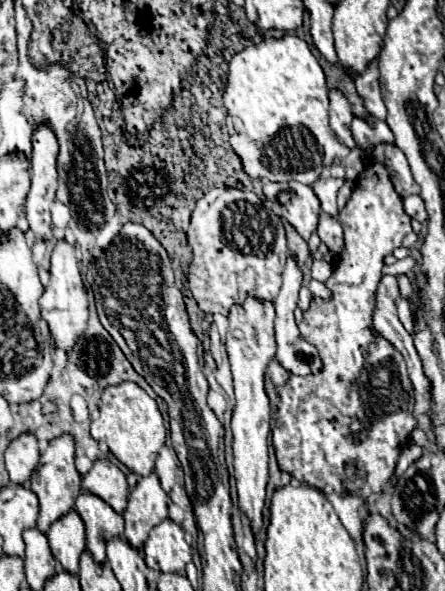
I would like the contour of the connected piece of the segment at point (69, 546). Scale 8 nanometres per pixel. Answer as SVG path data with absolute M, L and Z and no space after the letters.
M75 510L63 514L49 526L47 540L53 556L61 562L61 566L71 574L77 574L79 556L85 550L85 526L81 516Z

